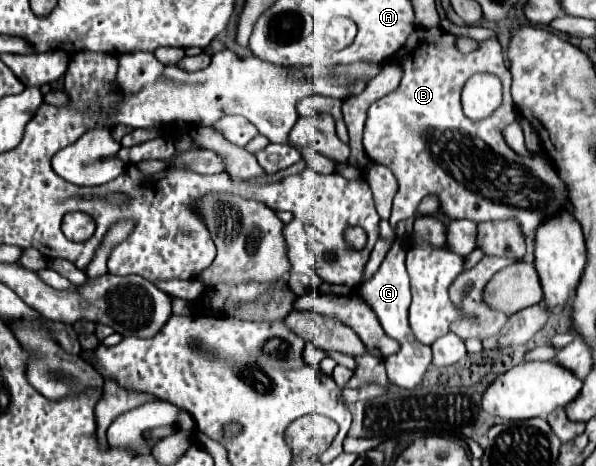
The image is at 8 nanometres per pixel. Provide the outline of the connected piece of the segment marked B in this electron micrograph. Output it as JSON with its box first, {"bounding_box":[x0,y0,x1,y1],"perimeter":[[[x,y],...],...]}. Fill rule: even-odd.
{"bounding_box":[363,28,571,234],"perimeter":[[[433,28],[433,32],[419,32],[419,34],[415,32],[413,36],[409,36],[409,40],[393,58],[397,58],[397,62],[405,66],[405,76],[401,78],[401,84],[395,92],[383,96],[369,108],[363,134],[363,146],[369,158],[377,164],[389,166],[399,182],[399,190],[393,200],[393,212],[389,218],[393,230],[397,228],[399,220],[407,220],[417,214],[417,206],[427,194],[437,194],[441,198],[441,210],[455,220],[467,218],[473,222],[487,222],[487,220],[513,218],[523,230],[523,234],[535,234],[543,222],[559,216],[561,212],[571,210],[569,190],[565,182],[557,176],[555,168],[547,164],[539,154],[519,156],[517,152],[511,150],[511,146],[503,138],[505,126],[509,126],[517,118],[515,116],[517,108],[511,98],[513,78],[509,68],[505,68],[503,50],[497,40],[485,40],[479,44],[477,52],[461,54],[455,48],[455,40],[449,32]],[[475,72],[495,74],[503,82],[503,104],[495,110],[493,116],[479,122],[469,120],[463,114],[459,102],[463,84]]]}

